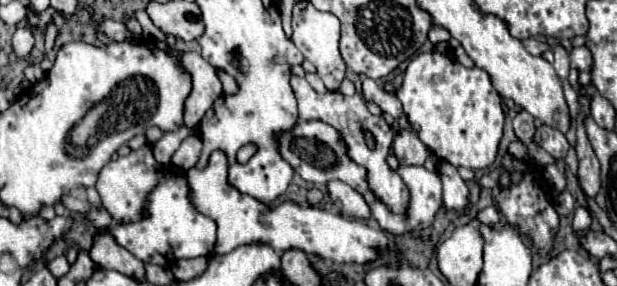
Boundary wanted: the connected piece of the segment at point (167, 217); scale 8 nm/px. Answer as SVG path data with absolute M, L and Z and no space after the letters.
M170 175L152 191L146 219L138 223L116 225L112 233L116 241L134 257L142 259L144 263L156 263L162 267L170 267L178 259L212 255L216 243L216 223L212 219L206 219L206 215L194 211L192 203L188 201L184 175Z

